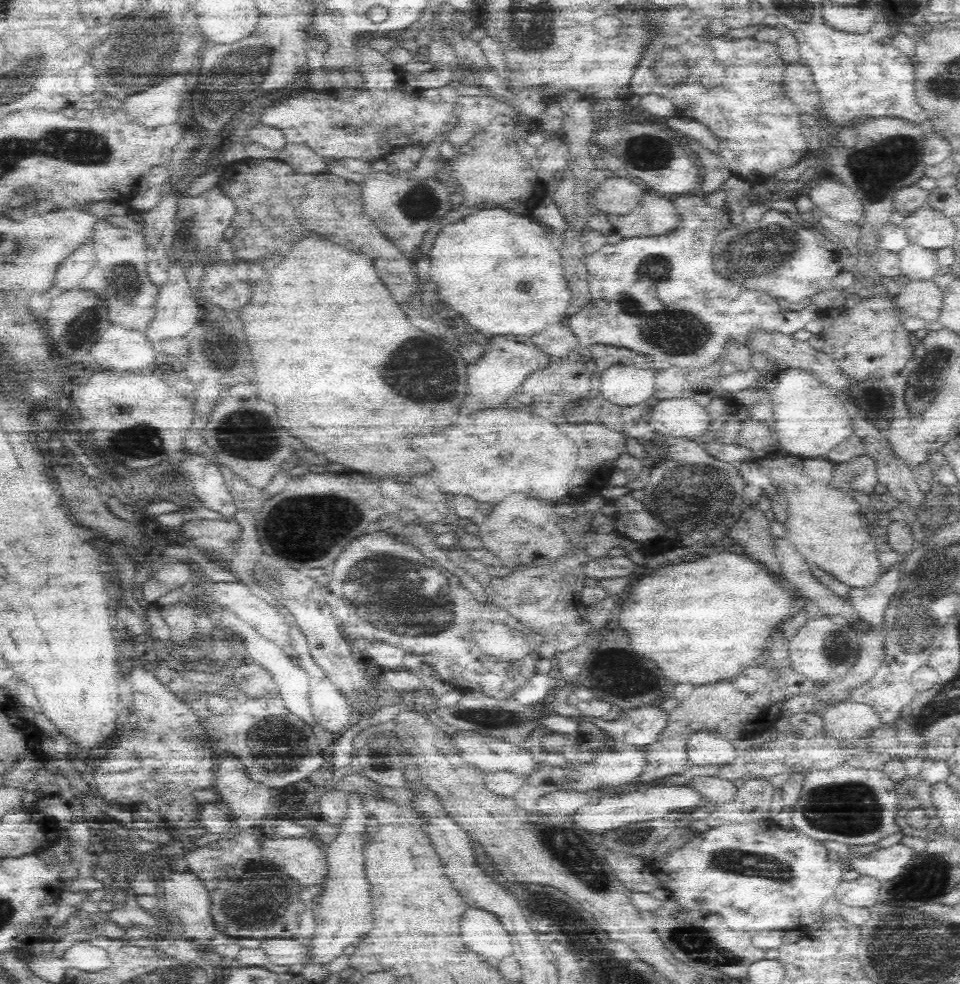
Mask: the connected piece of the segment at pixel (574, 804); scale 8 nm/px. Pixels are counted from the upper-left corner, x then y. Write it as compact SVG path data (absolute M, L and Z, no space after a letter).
M555 790L545 794L538 800L536 813L540 815L568 815L576 814L589 803L587 792Z

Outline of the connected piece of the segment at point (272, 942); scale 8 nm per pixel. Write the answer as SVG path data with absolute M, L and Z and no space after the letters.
M294 937L261 939L261 948L274 965L290 967L309 960L310 948L300 944Z

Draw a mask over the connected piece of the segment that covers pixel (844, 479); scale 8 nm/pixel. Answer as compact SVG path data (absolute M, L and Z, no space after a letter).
M862 455L845 463L836 463L836 471L830 484L841 490L859 490L866 495L872 494L878 486L878 471L871 456Z

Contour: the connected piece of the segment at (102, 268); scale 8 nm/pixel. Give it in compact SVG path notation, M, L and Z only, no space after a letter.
M106 219L97 221L95 232L96 236L92 239L96 242L96 266L86 276L84 288L100 292L108 298L112 324L142 332L154 318L154 306L159 295L159 287L154 286L148 279L144 235L136 232L136 229L113 226Z

